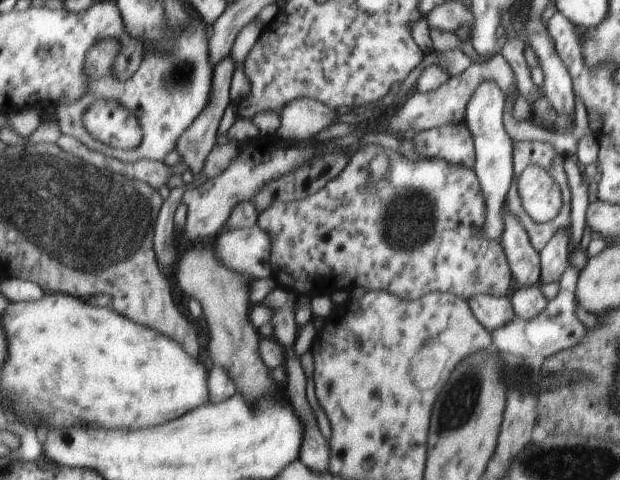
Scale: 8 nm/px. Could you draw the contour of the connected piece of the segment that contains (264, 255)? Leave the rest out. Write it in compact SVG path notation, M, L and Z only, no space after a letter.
M255 225L253 228L229 229L227 232L216 236L213 242L215 256L225 268L233 268L233 272L240 272L243 276L251 279L261 280L272 277L271 258L271 236L267 230Z

